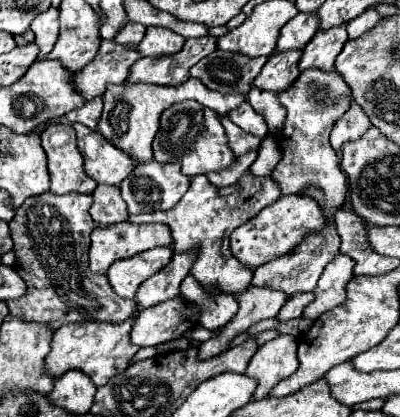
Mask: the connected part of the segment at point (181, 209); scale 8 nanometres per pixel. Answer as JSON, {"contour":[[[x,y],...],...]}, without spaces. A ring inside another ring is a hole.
{"contour":[[[250,170],[242,174],[238,180],[238,192],[222,196],[218,194],[220,188],[208,182],[206,176],[194,176],[188,192],[182,196],[182,200],[166,212],[152,212],[152,214],[138,214],[130,216],[130,222],[146,224],[146,222],[164,222],[172,230],[174,238],[174,250],[186,252],[192,246],[200,248],[198,260],[192,266],[190,274],[200,282],[202,288],[214,288],[226,294],[238,294],[244,292],[252,280],[252,270],[242,266],[230,252],[230,234],[242,226],[246,220],[252,220],[262,208],[270,206],[274,200],[282,196],[278,184],[274,184],[272,176],[254,176]]]}

